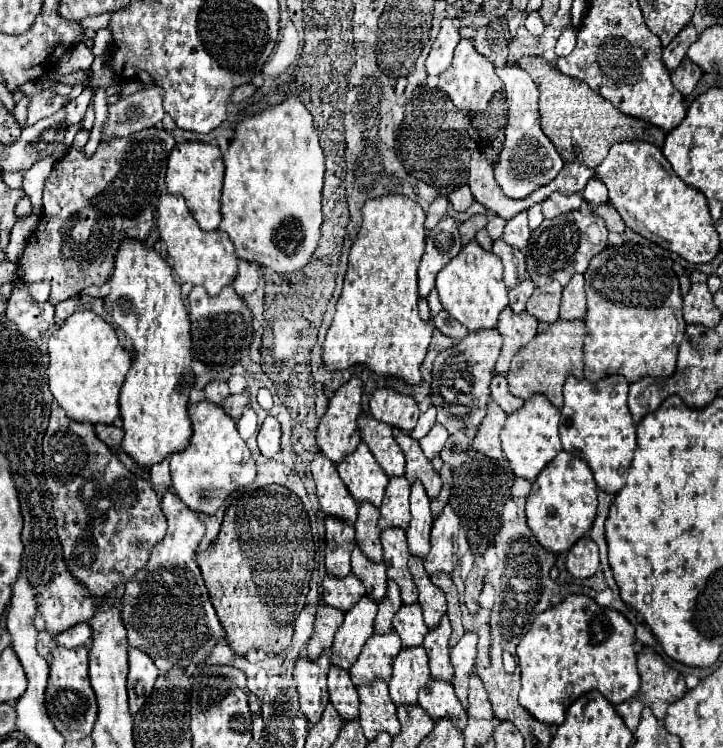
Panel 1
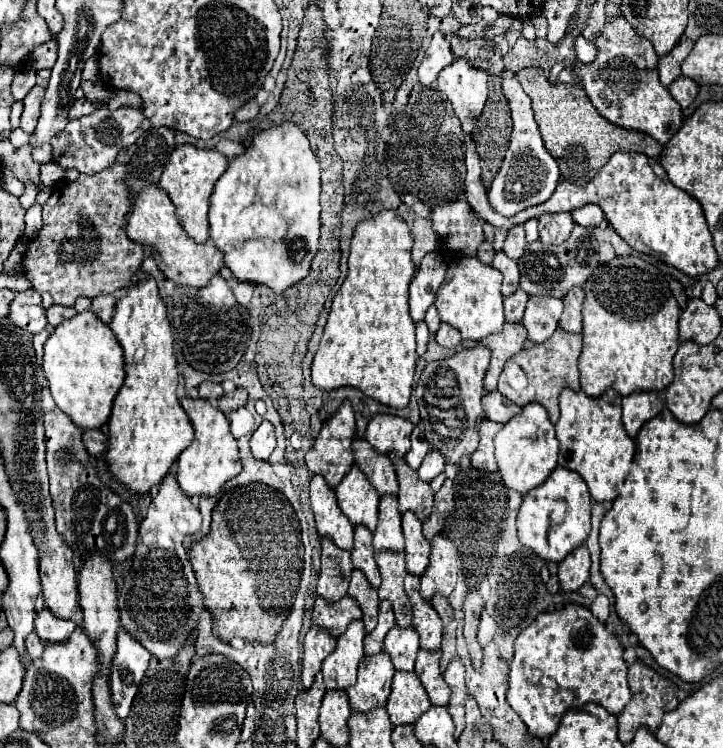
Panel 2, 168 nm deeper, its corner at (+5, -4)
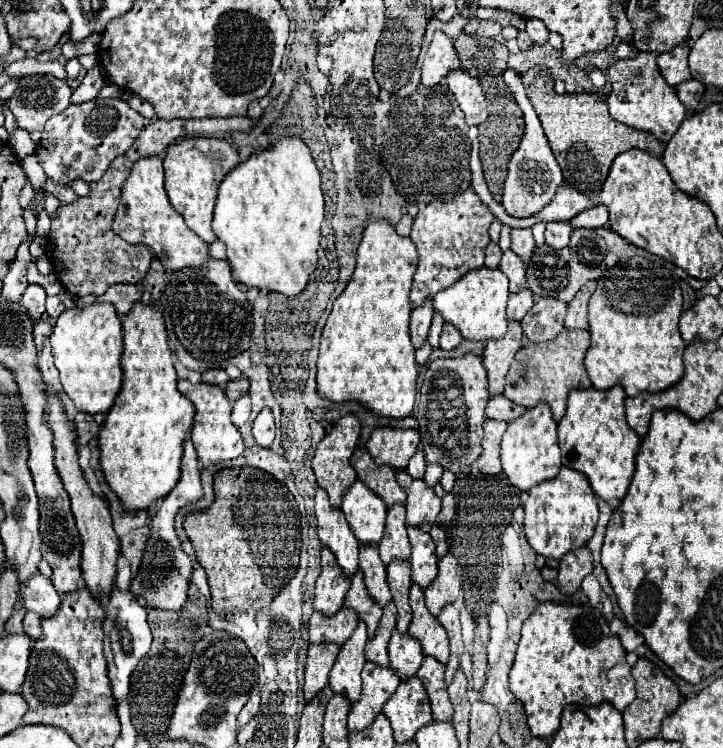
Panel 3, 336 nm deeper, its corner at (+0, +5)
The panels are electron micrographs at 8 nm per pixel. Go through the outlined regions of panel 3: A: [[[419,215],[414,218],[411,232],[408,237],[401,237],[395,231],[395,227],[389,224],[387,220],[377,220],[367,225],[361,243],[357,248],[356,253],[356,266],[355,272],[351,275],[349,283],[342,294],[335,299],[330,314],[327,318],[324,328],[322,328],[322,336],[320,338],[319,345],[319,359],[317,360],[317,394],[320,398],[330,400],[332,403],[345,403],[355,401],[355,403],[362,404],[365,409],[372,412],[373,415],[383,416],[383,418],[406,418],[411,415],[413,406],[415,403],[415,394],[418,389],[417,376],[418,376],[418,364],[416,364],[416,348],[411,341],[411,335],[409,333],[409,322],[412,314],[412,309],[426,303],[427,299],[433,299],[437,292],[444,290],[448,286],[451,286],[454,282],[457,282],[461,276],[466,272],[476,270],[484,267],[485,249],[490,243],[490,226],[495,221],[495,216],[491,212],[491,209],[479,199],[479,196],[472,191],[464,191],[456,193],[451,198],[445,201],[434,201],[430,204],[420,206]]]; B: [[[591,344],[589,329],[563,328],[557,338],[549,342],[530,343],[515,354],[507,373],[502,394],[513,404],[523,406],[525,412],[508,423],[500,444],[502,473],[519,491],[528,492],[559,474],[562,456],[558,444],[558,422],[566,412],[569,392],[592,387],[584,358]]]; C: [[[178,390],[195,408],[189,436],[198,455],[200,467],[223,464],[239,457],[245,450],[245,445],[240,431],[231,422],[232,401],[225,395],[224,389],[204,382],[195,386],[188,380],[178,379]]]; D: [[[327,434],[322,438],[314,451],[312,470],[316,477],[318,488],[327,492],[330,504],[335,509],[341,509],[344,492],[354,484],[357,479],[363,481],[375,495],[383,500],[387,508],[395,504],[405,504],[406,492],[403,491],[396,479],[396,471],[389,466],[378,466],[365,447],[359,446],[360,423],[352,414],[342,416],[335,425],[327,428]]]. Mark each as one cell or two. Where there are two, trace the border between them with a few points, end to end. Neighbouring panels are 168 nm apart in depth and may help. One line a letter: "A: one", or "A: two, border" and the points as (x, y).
A: two, border (408, 236), (418, 253), (418, 261), (408, 294), (412, 308)
B: two, border (526, 409), (533, 407), (539, 402), (544, 402), (550, 408), (552, 418), (557, 423)
C: one
D: two, border (358, 445), (350, 455), (350, 465), (358, 478)

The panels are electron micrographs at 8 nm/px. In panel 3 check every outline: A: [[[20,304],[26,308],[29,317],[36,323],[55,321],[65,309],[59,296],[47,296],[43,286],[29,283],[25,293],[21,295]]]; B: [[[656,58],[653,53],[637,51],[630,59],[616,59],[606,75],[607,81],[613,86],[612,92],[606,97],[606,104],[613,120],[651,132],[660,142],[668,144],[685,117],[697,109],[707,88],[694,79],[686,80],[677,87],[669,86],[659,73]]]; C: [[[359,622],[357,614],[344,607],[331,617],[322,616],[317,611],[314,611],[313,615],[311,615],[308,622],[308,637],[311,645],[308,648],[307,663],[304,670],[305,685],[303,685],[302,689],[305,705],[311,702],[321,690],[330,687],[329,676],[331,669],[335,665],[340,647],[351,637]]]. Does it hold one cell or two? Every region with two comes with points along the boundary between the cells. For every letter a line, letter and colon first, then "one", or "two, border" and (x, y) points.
A: two, border (48, 297), (45, 300), (45, 311), (51, 320)
B: two, border (676, 87), (675, 93), (680, 103), (690, 112)
C: two, border (311, 644), (331, 642), (339, 647)

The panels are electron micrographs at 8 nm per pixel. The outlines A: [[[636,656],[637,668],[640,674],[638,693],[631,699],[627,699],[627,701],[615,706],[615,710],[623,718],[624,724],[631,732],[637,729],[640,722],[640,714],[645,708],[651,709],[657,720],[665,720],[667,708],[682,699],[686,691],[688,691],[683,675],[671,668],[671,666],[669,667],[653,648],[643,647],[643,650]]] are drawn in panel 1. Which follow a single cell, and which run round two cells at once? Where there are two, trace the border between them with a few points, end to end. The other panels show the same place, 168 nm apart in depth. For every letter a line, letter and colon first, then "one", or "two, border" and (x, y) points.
A: one

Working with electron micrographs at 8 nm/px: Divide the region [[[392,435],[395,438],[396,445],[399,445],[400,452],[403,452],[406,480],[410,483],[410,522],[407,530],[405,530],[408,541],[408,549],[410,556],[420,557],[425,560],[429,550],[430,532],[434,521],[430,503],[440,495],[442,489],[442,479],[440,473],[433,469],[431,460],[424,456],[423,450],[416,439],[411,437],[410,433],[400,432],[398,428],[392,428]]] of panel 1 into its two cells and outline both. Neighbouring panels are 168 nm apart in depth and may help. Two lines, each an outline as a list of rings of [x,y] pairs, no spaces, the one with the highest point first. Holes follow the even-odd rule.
[[[392,428],[392,435],[400,452],[403,452],[407,482],[412,484],[420,481],[428,497],[436,499],[442,489],[442,479],[440,473],[433,469],[431,460],[424,456],[419,442],[410,433],[400,432],[398,428]]]
[[[420,481],[410,484],[410,522],[405,530],[410,556],[425,560],[429,550],[430,532],[434,521],[430,503],[432,499],[425,493]]]

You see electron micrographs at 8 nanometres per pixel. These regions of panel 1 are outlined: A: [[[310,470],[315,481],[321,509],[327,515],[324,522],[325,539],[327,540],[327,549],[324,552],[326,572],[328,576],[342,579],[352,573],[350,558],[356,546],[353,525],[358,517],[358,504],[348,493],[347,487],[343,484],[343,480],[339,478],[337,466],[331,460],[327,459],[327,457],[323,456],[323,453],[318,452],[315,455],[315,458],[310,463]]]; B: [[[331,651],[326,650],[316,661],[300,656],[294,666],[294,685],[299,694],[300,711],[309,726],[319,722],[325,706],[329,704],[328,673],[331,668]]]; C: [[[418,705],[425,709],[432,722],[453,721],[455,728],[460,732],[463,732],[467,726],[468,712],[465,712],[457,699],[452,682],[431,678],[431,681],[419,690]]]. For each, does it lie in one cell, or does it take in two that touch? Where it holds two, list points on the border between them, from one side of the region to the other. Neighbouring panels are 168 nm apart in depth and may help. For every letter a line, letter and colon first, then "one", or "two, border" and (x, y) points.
A: two, border (327, 516), (334, 516), (352, 526)
B: one
C: one

